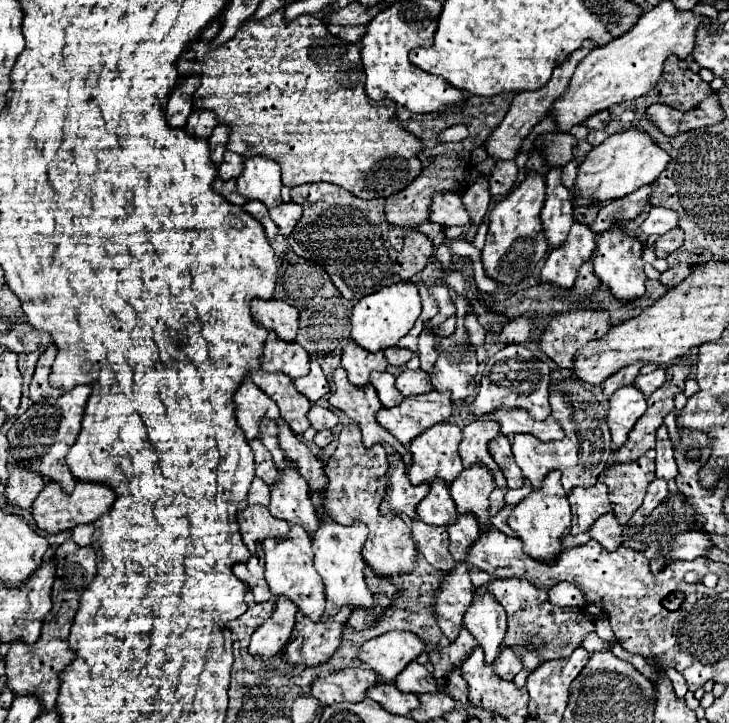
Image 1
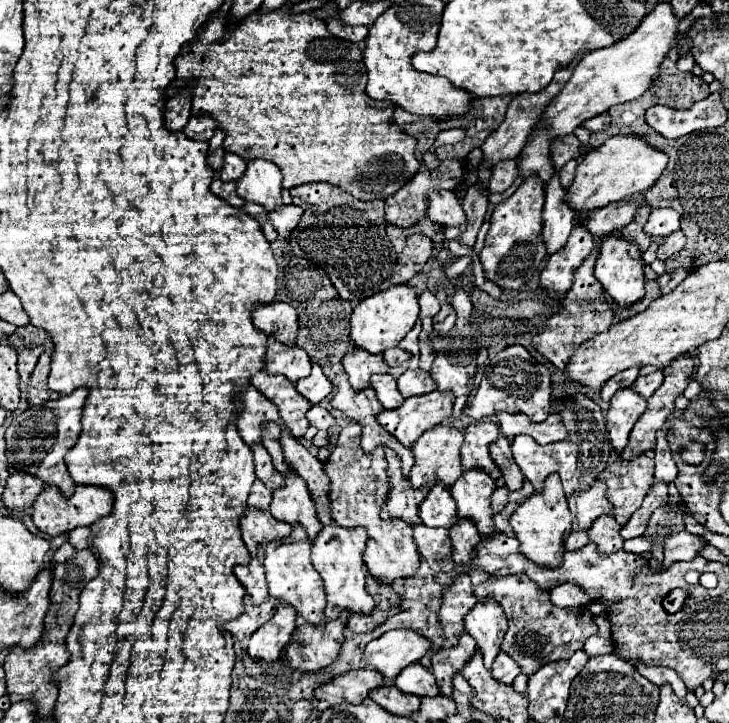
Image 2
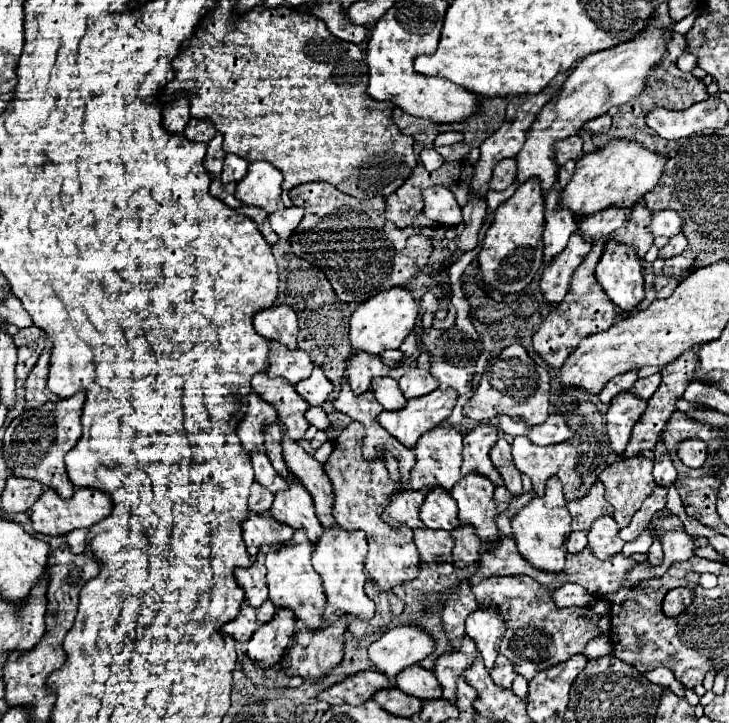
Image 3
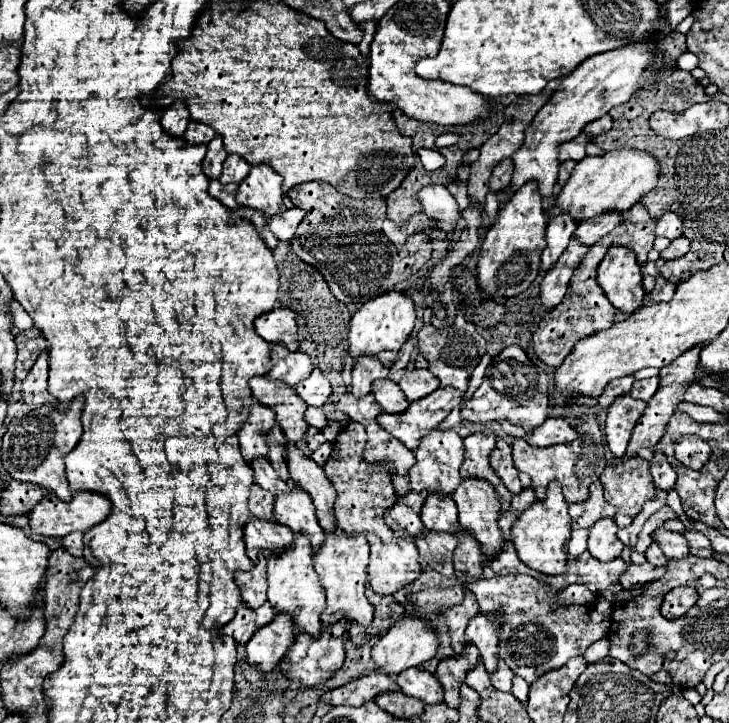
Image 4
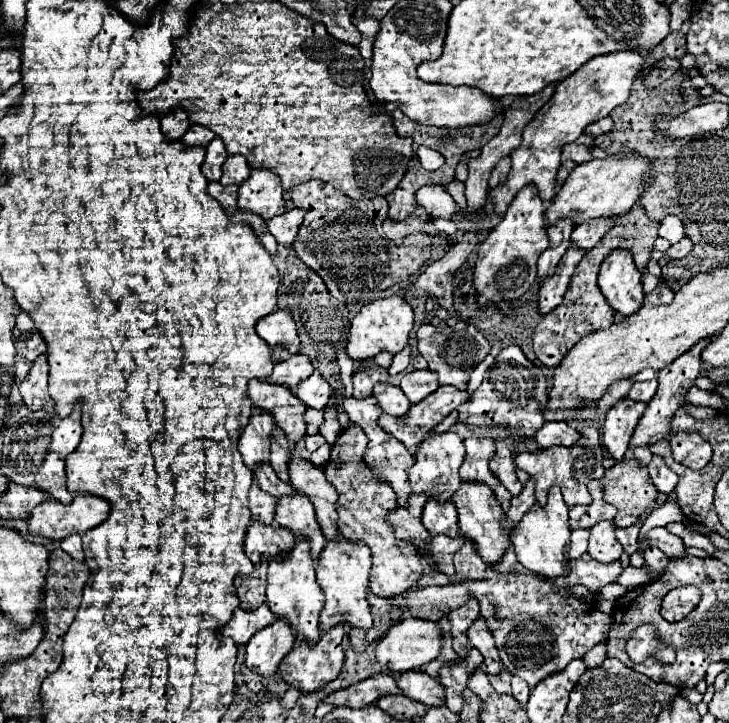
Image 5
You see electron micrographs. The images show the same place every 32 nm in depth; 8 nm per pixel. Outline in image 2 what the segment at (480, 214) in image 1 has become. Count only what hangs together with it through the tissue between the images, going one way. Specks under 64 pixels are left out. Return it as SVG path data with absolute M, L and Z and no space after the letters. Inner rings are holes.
M476 184L474 188L468 188L464 200L462 200L464 212L468 216L468 224L460 236L460 242L466 246L474 246L478 228L484 222L484 216L488 212L488 190L482 184Z

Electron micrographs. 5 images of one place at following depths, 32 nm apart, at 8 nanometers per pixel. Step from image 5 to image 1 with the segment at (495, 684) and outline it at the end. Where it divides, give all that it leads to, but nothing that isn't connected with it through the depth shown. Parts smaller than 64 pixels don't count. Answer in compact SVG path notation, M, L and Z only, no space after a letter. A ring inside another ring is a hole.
M504 648L496 662L496 672L502 674L506 680L512 680L520 670L522 670L522 658L512 648Z

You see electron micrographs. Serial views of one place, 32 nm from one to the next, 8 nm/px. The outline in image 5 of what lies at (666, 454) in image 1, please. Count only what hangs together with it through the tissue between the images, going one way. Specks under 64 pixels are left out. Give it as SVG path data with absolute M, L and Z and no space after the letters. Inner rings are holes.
M654 456L654 458L652 458L652 462L648 464L648 472L650 472L650 476L652 476L654 486L656 486L660 492L670 494L670 492L674 490L676 482L678 482L678 476L676 476L676 472L672 472L672 470L666 466L666 462L664 462L662 456Z

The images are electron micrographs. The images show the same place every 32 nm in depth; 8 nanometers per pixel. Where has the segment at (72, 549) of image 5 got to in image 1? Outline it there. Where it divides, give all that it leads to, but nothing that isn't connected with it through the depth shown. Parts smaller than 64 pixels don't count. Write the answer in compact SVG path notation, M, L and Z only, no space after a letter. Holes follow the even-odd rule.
M80 524L72 528L72 540L78 546L88 546L92 542L92 534L94 534L94 524Z

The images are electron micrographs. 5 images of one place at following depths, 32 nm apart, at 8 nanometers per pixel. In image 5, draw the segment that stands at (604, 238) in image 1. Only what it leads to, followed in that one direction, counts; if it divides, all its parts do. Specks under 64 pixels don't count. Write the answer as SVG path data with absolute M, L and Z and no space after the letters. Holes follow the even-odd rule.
M612 250L598 272L598 286L614 312L624 316L634 314L644 300L642 274L636 268L632 254L626 250Z

